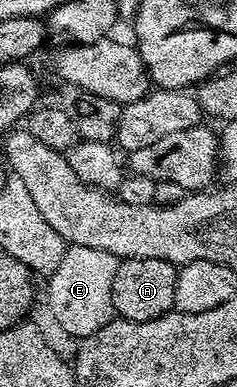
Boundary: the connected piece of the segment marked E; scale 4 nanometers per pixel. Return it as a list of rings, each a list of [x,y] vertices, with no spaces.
[[[66,245],[65,255],[59,268],[47,278],[49,284],[49,314],[57,326],[74,340],[80,340],[99,332],[99,328],[114,321],[115,311],[111,300],[111,284],[119,259],[111,252],[99,248]]]

